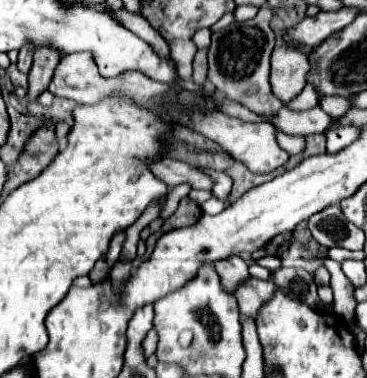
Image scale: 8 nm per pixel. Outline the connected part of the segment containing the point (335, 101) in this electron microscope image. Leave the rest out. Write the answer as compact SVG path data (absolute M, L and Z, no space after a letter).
M326 96L320 100L320 108L332 116L332 118L340 118L350 110L350 98L342 98L342 96Z

